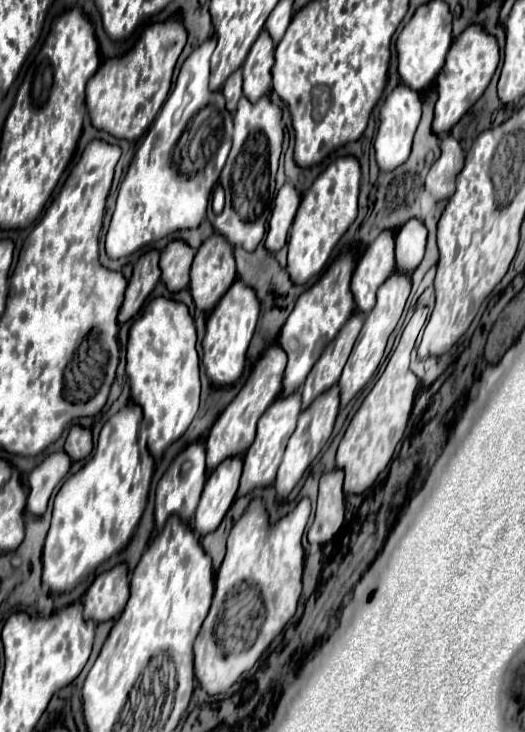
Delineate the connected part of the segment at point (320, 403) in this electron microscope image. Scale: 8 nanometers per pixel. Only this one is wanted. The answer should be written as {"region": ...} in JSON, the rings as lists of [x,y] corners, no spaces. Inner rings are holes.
{"region":[[[333,385],[333,389],[329,389],[329,393],[321,393],[321,397],[317,397],[317,401],[313,401],[313,405],[309,405],[309,409],[301,411],[299,421],[297,421],[297,429],[289,439],[289,445],[285,449],[281,467],[277,471],[277,479],[275,479],[277,499],[283,499],[283,497],[289,495],[289,491],[297,485],[297,481],[303,477],[303,473],[311,465],[311,461],[325,447],[325,443],[327,443],[327,439],[329,439],[329,435],[333,431],[337,411],[339,411],[339,387],[337,385]]]}

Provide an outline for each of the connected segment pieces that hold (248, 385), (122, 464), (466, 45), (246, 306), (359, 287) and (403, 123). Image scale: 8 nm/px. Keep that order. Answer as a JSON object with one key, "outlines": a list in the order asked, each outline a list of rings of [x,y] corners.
{"outlines":[[[[273,343],[269,345],[263,355],[259,357],[259,361],[255,363],[251,375],[247,377],[245,385],[241,387],[241,391],[237,393],[237,397],[227,405],[227,409],[219,415],[219,419],[213,423],[205,447],[207,447],[207,471],[211,473],[223,459],[233,457],[233,455],[243,455],[249,445],[255,439],[255,425],[259,421],[259,417],[263,415],[263,411],[279,397],[281,393],[281,381],[283,381],[283,373],[285,373],[285,365],[287,365],[287,355],[285,351]]],[[[127,403],[117,411],[103,425],[97,451],[93,451],[79,473],[71,475],[55,495],[51,527],[43,547],[43,583],[49,591],[71,591],[105,559],[129,543],[145,509],[155,466],[150,455],[147,462],[142,462],[139,423],[141,407],[137,403]]],[[[479,23],[469,25],[459,37],[455,37],[455,41],[447,53],[445,65],[435,79],[439,99],[435,105],[433,131],[437,135],[451,131],[451,127],[463,117],[463,113],[483,95],[483,91],[487,89],[487,85],[497,69],[497,63],[499,63],[497,39],[493,35],[489,35]]],[[[235,281],[229,287],[229,293],[225,293],[225,297],[221,297],[221,301],[217,303],[217,309],[213,309],[213,313],[209,315],[207,333],[203,339],[203,365],[207,377],[215,385],[231,385],[241,377],[245,367],[245,353],[253,337],[257,317],[259,317],[259,299],[255,291],[241,281]]],[[[385,229],[357,261],[351,279],[351,291],[355,295],[357,311],[369,313],[373,309],[379,285],[393,271],[395,271],[395,233],[393,229]]],[[[399,83],[385,99],[379,111],[379,131],[375,137],[375,159],[381,171],[393,171],[403,165],[411,153],[411,141],[421,119],[421,99],[417,91],[409,89],[405,83]]]]}

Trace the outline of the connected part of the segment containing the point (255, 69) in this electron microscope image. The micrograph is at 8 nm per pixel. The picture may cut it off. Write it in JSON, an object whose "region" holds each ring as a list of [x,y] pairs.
{"region":[[[263,29],[241,67],[243,69],[243,95],[253,103],[259,97],[271,93],[273,51],[275,51],[275,45],[271,41],[271,35]]]}

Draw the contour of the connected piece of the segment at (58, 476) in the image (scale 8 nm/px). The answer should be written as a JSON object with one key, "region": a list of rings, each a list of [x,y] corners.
{"region":[[[55,451],[47,455],[31,473],[29,473],[29,497],[27,511],[41,515],[47,507],[47,501],[53,489],[61,483],[71,467],[71,459],[65,451]]]}

